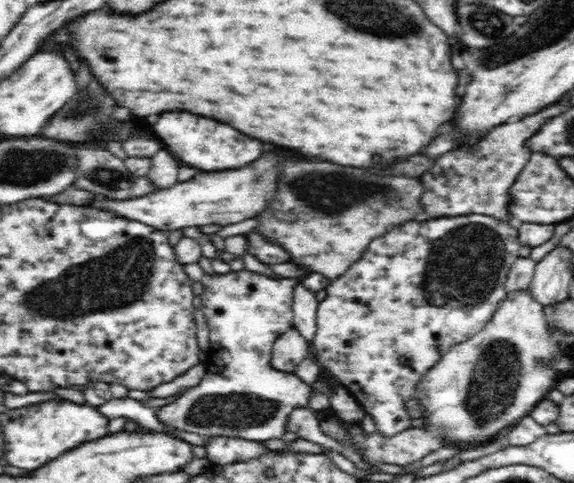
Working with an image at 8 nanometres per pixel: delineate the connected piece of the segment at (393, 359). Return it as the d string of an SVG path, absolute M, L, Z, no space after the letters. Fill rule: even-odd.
M472 213L469 215L435 216L428 220L411 221L392 229L383 237L372 241L369 249L364 253L355 265L349 268L347 273L337 276L329 281L325 287L326 297L318 303L316 311L316 330L312 342L317 349L319 363L322 367L331 369L341 382L349 389L349 392L359 401L363 410L371 413L375 418L375 425L380 431L388 435L397 435L401 431L413 428L413 417L407 411L407 403L420 397L420 384L424 378L435 368L439 360L455 344L461 343L476 333L489 321L489 318L497 309L498 303L506 296L505 282L511 264L519 258L519 248L522 246L516 223L501 220L489 214Z

